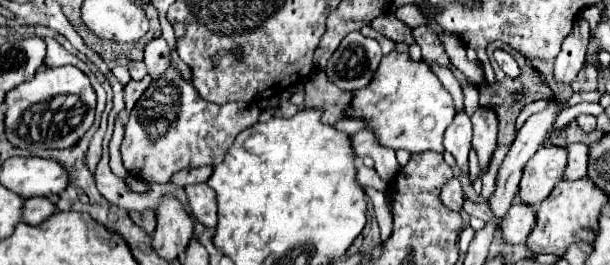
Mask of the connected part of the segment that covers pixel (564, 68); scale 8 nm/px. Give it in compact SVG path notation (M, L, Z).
M577 16L573 30L567 36L567 40L563 40L561 52L555 60L555 82L571 84L575 80L579 70L583 68L589 38L589 22L583 16Z

